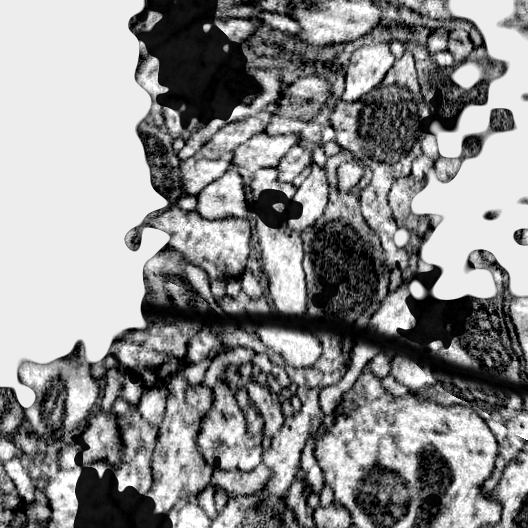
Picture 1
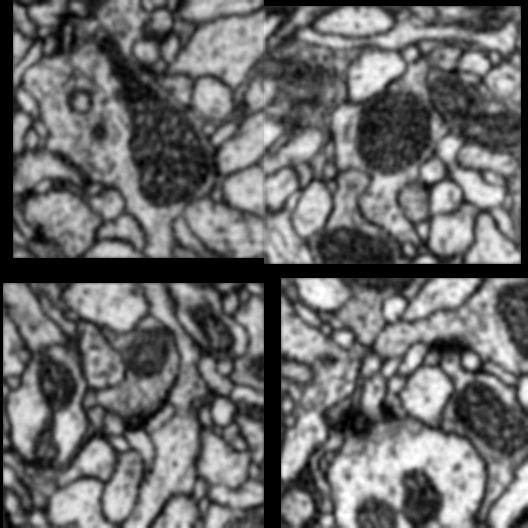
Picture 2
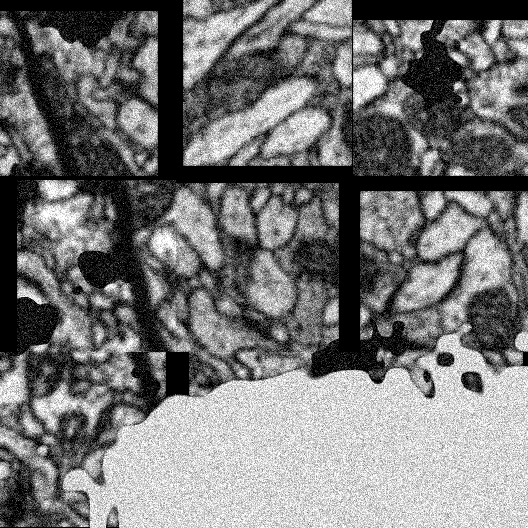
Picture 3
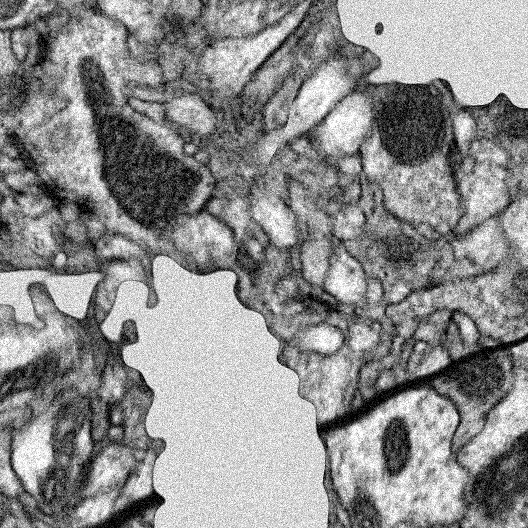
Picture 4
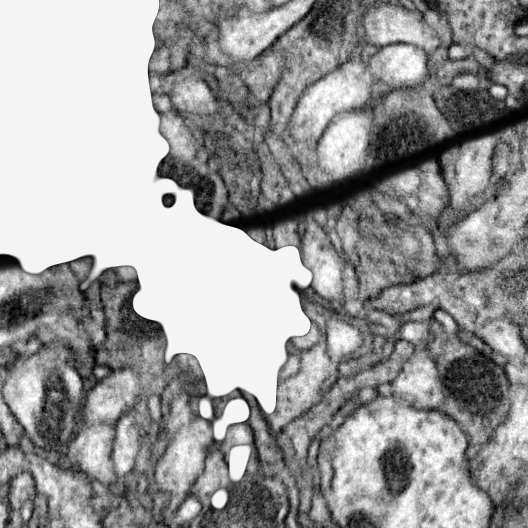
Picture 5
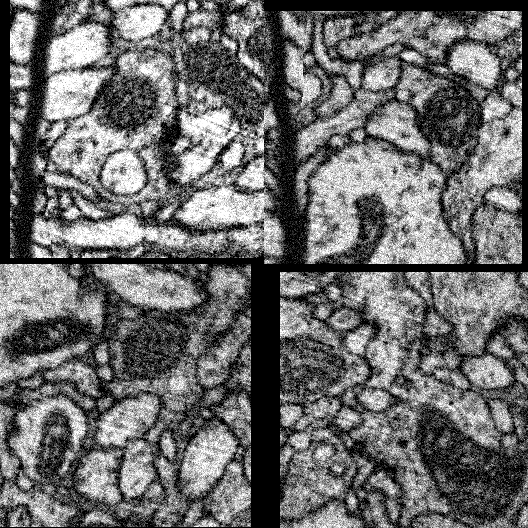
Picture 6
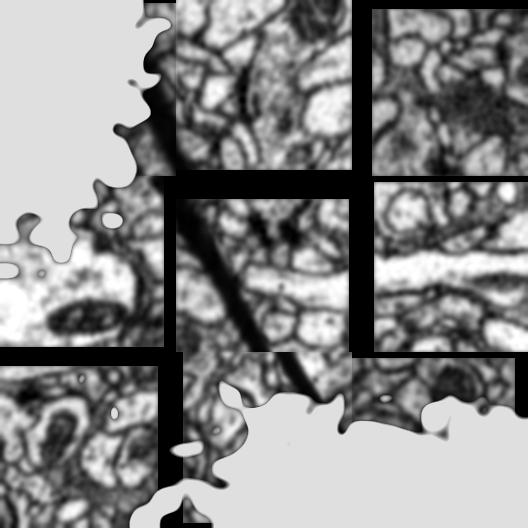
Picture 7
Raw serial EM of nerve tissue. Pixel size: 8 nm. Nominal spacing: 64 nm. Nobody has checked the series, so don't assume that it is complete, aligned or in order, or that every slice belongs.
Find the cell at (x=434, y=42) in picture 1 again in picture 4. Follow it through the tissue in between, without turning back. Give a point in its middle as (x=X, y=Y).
(x=412, y=153)

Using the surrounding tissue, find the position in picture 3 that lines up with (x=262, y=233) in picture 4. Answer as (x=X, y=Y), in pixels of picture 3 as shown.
(x=196, y=258)

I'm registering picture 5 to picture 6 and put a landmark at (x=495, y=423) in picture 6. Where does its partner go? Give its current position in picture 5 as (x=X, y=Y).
(x=189, y=142)

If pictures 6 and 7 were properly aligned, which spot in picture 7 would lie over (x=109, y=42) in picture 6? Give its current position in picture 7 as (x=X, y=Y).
(x=379, y=75)

